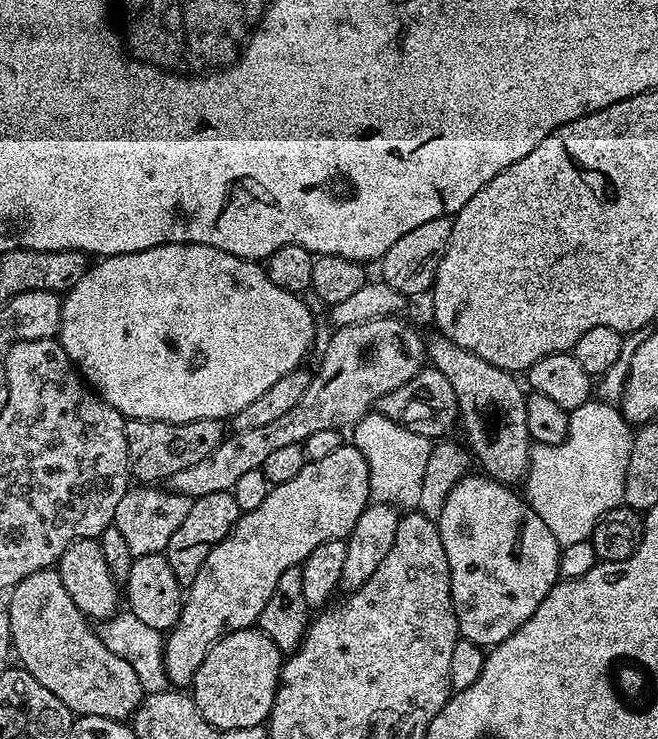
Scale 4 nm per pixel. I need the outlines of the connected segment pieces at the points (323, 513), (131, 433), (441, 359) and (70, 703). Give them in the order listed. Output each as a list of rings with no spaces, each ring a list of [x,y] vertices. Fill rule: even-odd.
[[[350,442],[341,443],[340,448],[326,458],[307,461],[304,468],[298,470],[298,478],[269,487],[262,506],[241,515],[228,537],[206,554],[206,562],[202,562],[202,570],[198,570],[198,578],[187,585],[178,622],[167,633],[164,642],[164,669],[169,685],[187,689],[212,645],[228,632],[253,627],[260,619],[262,606],[266,606],[270,594],[274,594],[278,578],[282,578],[286,570],[303,564],[310,550],[322,546],[322,542],[347,538],[350,530],[354,530],[354,522],[358,522],[358,514],[362,514],[369,503],[366,458],[362,458],[360,451]]]
[[[125,419],[126,454],[131,479],[136,482],[166,482],[170,474],[178,474],[178,470],[186,470],[186,466],[212,453],[225,438],[224,428],[225,425],[218,420],[171,424],[161,420]]]
[[[435,335],[434,339],[431,338],[427,341],[426,344],[426,356],[429,360],[429,363],[442,374],[446,374],[446,382],[450,382],[450,386],[454,386],[454,394],[456,395],[456,406],[458,409],[458,420],[462,425],[464,423],[464,436],[463,439],[466,441],[467,447],[470,449],[471,455],[474,457],[475,463],[476,460],[481,464],[483,475],[491,476],[493,480],[497,480],[499,484],[506,484],[509,486],[515,485],[516,483],[523,481],[525,473],[528,471],[528,456],[532,453],[533,441],[530,439],[528,434],[528,427],[526,426],[526,402],[528,397],[526,395],[525,389],[522,387],[520,389],[520,384],[515,375],[506,370],[502,370],[500,367],[491,366],[490,362],[486,362],[485,359],[478,358],[476,354],[471,354],[468,350],[462,350],[460,346],[453,343],[452,340],[446,339],[446,337],[441,335]]]
[[[43,568],[40,572],[22,578],[22,582],[10,589],[7,601],[12,635],[11,651],[15,659],[16,656],[20,659],[17,660],[19,667],[42,682],[42,686],[46,686],[54,698],[61,700],[76,716],[97,716],[124,722],[135,714],[137,706],[146,695],[142,682],[138,682],[138,674],[134,674],[126,658],[118,658],[116,652],[106,650],[97,629],[80,613],[78,606],[74,606],[74,598],[66,594],[66,586],[62,586],[59,571]]]

